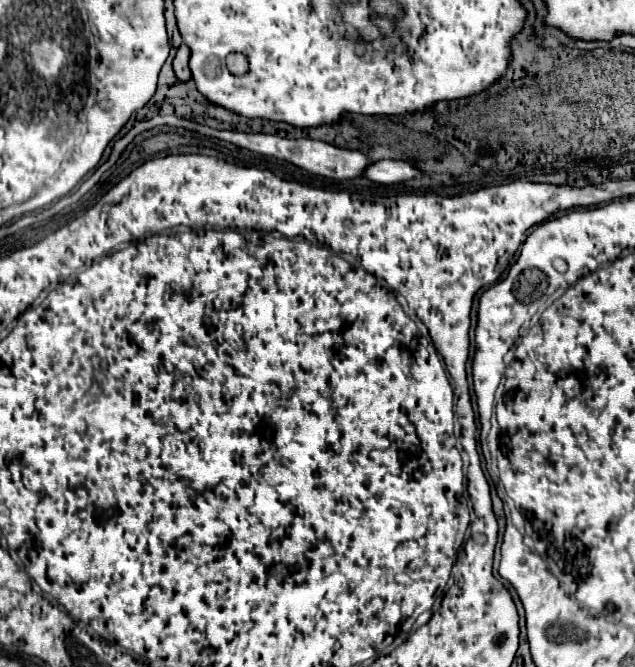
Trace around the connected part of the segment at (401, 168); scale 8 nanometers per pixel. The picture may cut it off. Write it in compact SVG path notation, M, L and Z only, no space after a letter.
M376 161L364 173L364 177L368 177L370 181L384 183L384 185L408 181L418 175L422 175L422 171L418 167L412 167L406 161Z

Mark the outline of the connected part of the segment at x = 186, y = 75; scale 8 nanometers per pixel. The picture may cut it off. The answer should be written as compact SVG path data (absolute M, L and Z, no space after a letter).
M182 43L176 51L176 57L174 57L174 73L180 81L188 81L192 75L188 71L188 59L190 59L190 51L188 47Z

